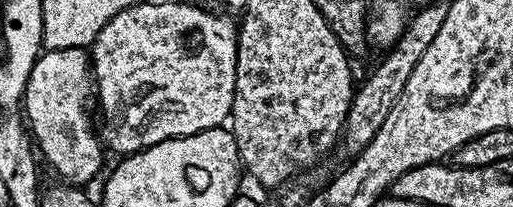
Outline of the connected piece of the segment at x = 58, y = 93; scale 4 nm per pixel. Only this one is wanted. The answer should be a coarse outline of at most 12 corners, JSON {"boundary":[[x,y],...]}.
{"boundary":[[85,49],[41,51],[22,112],[43,163],[87,185],[105,145],[88,121]]}

